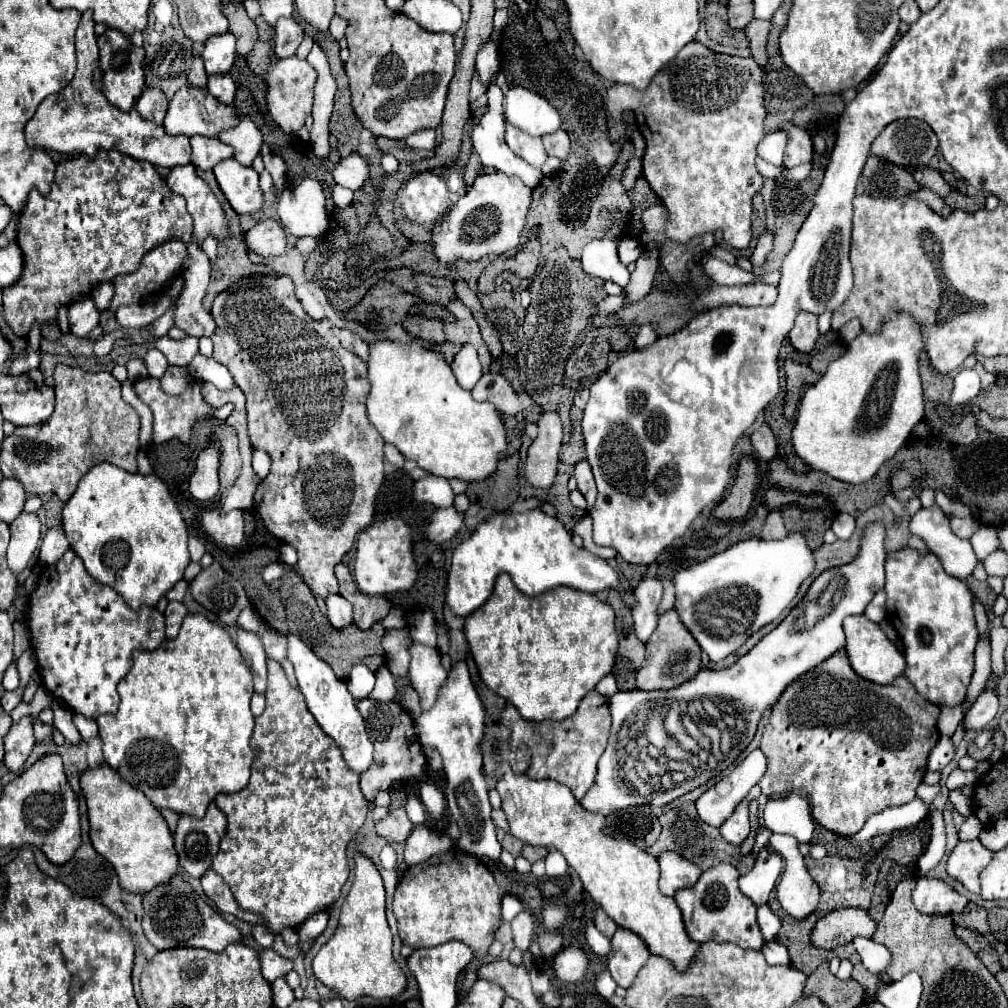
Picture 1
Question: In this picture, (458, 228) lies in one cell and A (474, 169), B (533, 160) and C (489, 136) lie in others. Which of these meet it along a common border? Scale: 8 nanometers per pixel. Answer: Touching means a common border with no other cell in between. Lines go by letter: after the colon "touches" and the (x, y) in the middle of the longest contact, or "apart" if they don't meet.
A: touches (477, 177)
B: apart
C: touches (513, 175)

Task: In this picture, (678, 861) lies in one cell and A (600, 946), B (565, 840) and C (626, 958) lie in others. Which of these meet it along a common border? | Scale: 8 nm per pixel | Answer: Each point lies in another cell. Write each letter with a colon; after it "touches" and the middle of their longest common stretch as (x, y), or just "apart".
A: apart
B: touches (658, 880)
C: apart

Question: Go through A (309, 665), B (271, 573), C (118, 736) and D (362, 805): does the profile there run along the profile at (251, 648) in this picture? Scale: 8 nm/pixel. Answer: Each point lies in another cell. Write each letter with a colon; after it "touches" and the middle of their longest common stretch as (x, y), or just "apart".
A: apart
B: apart
C: touches (245, 662)
D: touches (267, 675)

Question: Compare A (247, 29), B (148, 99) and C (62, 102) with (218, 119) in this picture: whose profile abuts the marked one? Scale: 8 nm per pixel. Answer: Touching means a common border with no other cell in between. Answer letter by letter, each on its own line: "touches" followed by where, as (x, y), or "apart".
A: apart
B: touches (166, 112)
C: touches (174, 135)

